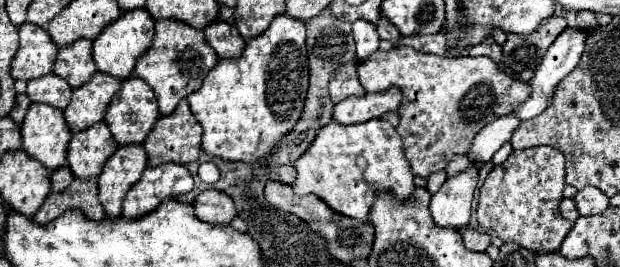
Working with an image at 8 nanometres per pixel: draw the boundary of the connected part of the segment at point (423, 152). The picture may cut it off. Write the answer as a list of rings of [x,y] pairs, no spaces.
[[[398,46],[388,52],[378,50],[378,54],[372,54],[368,62],[358,64],[358,78],[366,92],[384,92],[388,88],[400,88],[404,94],[404,102],[400,104],[400,126],[396,128],[408,162],[412,164],[412,172],[416,176],[428,178],[432,172],[444,170],[448,162],[454,156],[464,156],[470,146],[474,136],[492,120],[510,114],[516,106],[528,100],[532,88],[528,82],[520,82],[514,76],[508,76],[502,72],[496,62],[492,62],[488,56],[460,56],[460,58],[446,58],[446,56],[436,56],[436,54],[420,54],[418,50]]]

